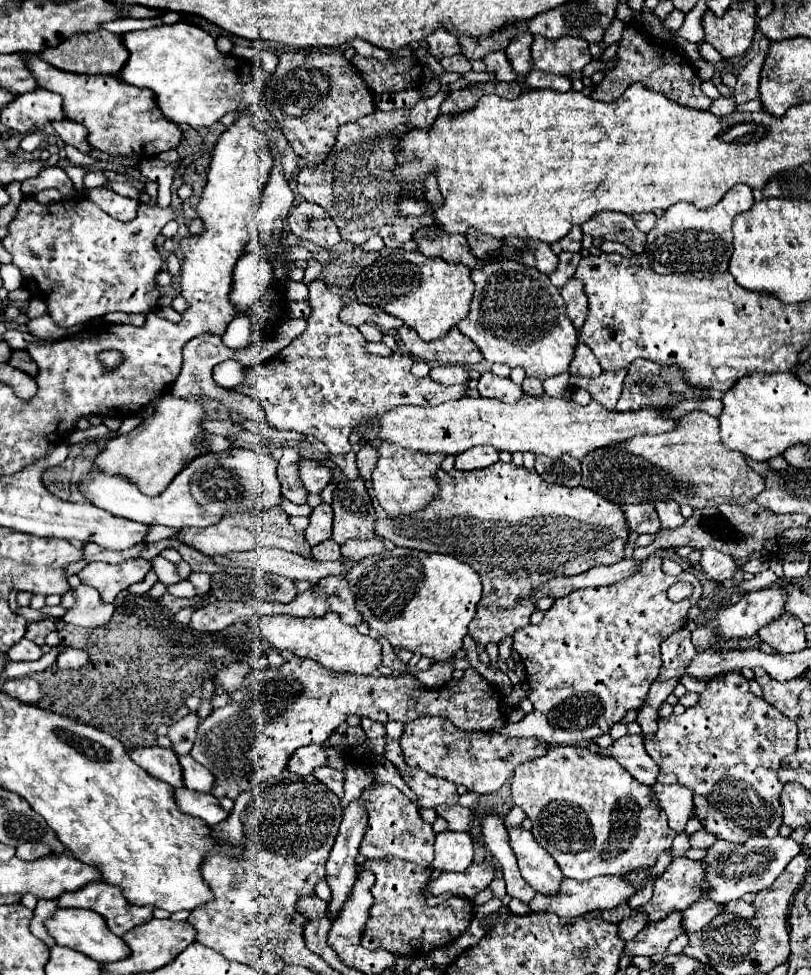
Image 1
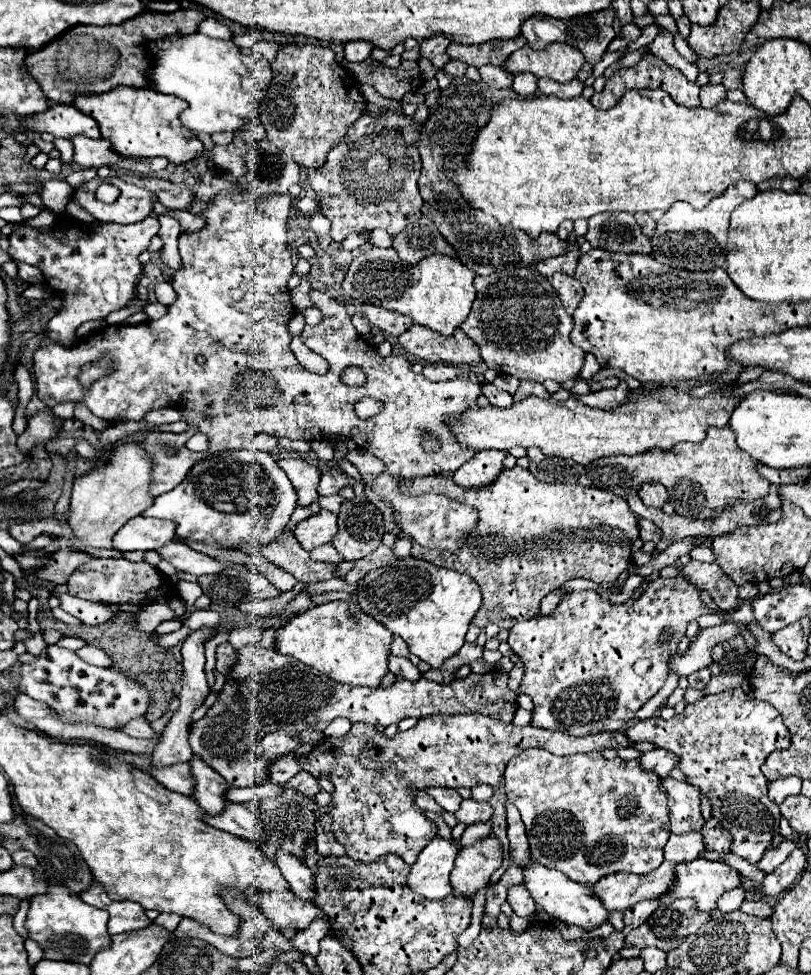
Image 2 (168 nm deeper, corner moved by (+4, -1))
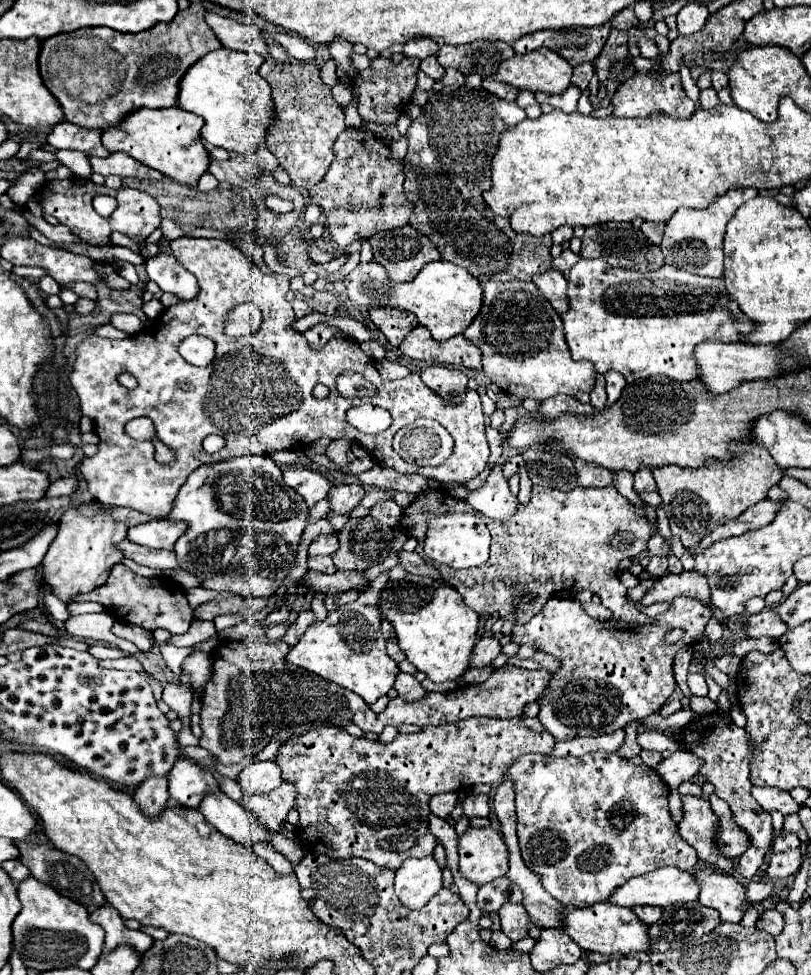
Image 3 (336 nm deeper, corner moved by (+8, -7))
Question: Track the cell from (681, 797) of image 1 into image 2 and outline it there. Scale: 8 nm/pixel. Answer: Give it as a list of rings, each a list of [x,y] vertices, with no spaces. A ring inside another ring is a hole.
[[[663,778],[663,788],[669,794],[671,832],[701,832],[705,824],[701,816],[701,790],[689,782],[677,782],[673,778]]]

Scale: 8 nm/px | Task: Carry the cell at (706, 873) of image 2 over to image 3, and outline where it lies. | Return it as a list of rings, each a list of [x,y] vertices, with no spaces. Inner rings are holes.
[[[697,868],[693,874],[699,884],[699,902],[711,906],[721,914],[723,922],[739,922],[745,908],[751,904],[745,900],[745,886],[733,874],[717,872],[713,868]]]

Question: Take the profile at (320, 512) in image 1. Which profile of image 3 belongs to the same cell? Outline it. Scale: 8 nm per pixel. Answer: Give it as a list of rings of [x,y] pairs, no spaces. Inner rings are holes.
[[[321,534],[309,544],[309,556],[333,554],[337,548],[339,548],[339,542],[337,542],[335,534]]]

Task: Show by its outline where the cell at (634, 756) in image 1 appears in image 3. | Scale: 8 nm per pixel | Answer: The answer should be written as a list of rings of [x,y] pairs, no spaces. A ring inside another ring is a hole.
[[[673,752],[669,758],[663,758],[655,770],[659,772],[661,780],[671,788],[671,790],[677,790],[677,786],[683,782],[683,780],[691,780],[697,770],[701,766],[701,760],[697,756],[693,756],[691,752]]]

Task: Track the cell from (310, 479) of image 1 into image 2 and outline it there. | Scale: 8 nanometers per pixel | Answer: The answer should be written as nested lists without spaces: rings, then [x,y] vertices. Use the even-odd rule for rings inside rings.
[[[339,470],[323,472],[321,482],[319,482],[319,494],[321,494],[321,496],[335,496],[335,494],[339,494],[347,484],[349,484],[349,480],[347,480],[347,474],[345,474],[345,472],[339,472]]]

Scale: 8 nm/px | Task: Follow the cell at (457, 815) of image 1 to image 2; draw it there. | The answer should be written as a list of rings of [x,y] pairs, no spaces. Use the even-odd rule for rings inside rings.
[[[473,798],[463,800],[461,808],[455,812],[455,818],[459,822],[465,822],[467,826],[475,824],[479,820],[489,820],[491,816],[493,816],[493,806],[489,802],[477,802]]]

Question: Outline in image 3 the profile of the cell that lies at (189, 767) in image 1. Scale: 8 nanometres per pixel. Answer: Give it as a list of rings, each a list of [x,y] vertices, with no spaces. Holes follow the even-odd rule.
[[[211,792],[201,800],[199,812],[209,824],[213,824],[223,836],[237,844],[253,846],[255,842],[267,840],[267,830],[255,822],[255,818],[233,802],[223,792]]]

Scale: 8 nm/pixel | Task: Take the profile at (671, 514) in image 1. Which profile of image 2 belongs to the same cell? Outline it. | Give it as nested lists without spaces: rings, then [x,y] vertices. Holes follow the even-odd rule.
[[[643,482],[639,488],[639,496],[641,496],[645,506],[661,508],[665,502],[669,502],[667,490],[659,482]]]

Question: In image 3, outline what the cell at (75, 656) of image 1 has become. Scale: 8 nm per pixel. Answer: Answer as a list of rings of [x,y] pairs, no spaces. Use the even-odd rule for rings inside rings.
[[[125,656],[125,658],[119,658],[119,660],[99,660],[99,666],[101,668],[117,668],[117,670],[137,670],[137,672],[143,672],[143,666],[137,658],[133,656]]]

